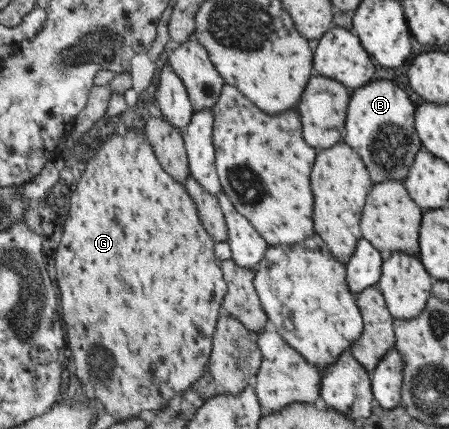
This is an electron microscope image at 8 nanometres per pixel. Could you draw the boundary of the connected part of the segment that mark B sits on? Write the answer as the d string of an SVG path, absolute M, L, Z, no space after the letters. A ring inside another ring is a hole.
M374 81L351 91L341 141L360 154L372 183L406 179L416 154L424 149L415 130L415 113L406 91L392 81Z

